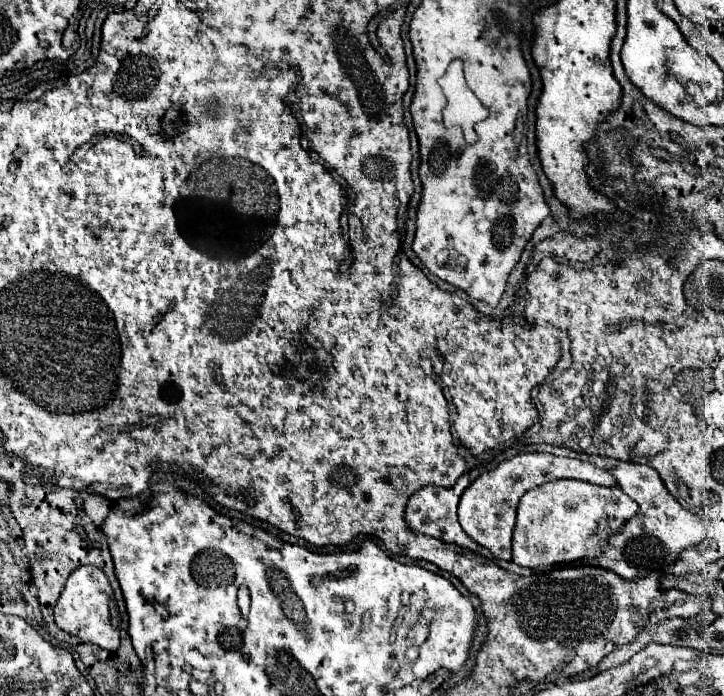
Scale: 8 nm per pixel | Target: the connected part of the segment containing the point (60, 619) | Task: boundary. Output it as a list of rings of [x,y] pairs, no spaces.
[[[82,566],[74,570],[54,606],[54,620],[58,628],[62,628],[72,636],[78,636],[82,642],[92,642],[98,644],[100,648],[116,650],[120,646],[120,636],[118,630],[114,630],[110,624],[110,610],[108,610],[110,594],[112,594],[110,582],[100,568]]]

